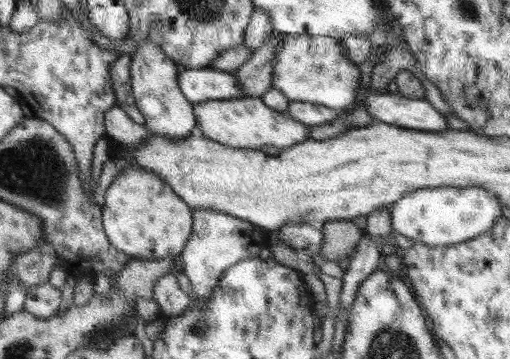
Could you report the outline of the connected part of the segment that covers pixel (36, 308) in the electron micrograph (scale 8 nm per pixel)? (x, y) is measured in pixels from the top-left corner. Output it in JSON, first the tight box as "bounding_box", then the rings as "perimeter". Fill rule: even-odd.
{"bounding_box":[22,282,61,317],"perimeter":[[[46,282],[27,290],[27,298],[22,309],[37,317],[53,317],[61,307],[61,296],[59,289]]]}

